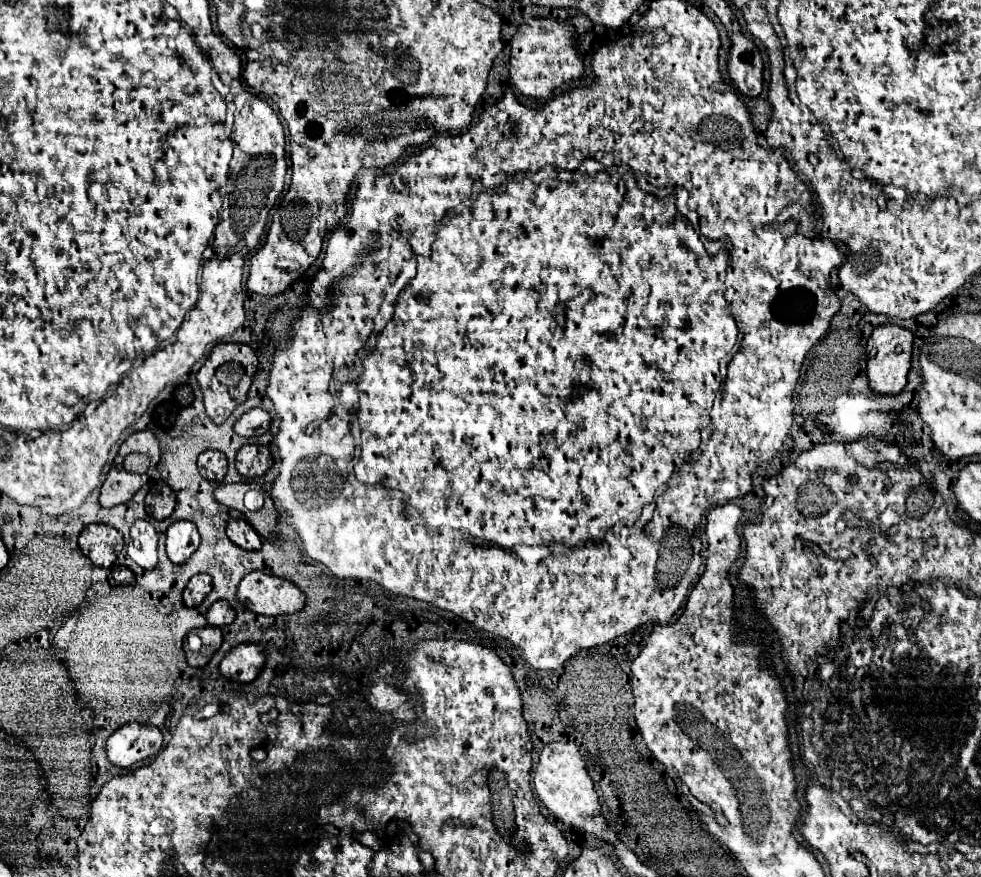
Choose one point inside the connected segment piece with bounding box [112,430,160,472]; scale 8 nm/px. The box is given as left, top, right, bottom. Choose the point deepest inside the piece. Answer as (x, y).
(145, 442)

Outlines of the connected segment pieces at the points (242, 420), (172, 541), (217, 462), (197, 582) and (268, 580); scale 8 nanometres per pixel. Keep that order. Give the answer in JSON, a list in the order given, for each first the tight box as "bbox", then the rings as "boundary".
[{"bbox":[234,408,270,438],"boundary":[[[252,408],[248,412],[244,412],[236,422],[234,422],[234,430],[236,434],[250,438],[250,436],[260,436],[268,430],[270,426],[270,414],[264,412],[262,408]]]},{"bbox":[166,520,200,564],"boundary":[[[178,520],[170,524],[166,532],[166,554],[174,564],[186,562],[200,546],[198,530],[188,520]]]},{"bbox":[198,450,228,482],"boundary":[[[206,450],[198,458],[198,470],[200,470],[202,478],[206,478],[210,482],[222,482],[226,476],[226,470],[228,470],[226,456],[216,450]]]},{"bbox":[184,574,212,606],"boundary":[[[196,574],[190,578],[188,586],[184,588],[184,604],[186,606],[200,606],[202,600],[212,590],[212,578],[208,574]]]},{"bbox":[236,572,304,616],"boundary":[[[250,572],[240,580],[236,598],[252,612],[264,616],[292,614],[304,606],[304,594],[288,580]]]}]

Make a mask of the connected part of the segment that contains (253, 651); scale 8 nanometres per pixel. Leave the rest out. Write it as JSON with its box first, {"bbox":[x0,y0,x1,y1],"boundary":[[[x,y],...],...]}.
{"bbox":[220,644,264,684],"boundary":[[[240,644],[232,648],[220,662],[220,674],[228,682],[250,684],[264,666],[264,652],[256,644]]]}

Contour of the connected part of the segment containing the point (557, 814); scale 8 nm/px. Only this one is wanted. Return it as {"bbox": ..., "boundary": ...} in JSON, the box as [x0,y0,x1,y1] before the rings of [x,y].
{"bbox":[534,742,608,842],"boundary":[[[552,742],[544,746],[544,750],[540,752],[538,766],[534,770],[534,792],[556,820],[564,822],[574,830],[580,830],[584,834],[594,834],[596,838],[608,842],[608,826],[600,812],[598,794],[594,790],[592,778],[586,772],[586,764],[576,744]]]}

